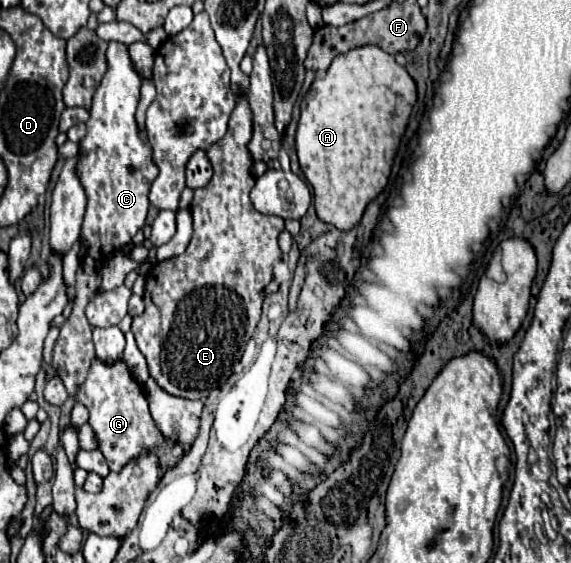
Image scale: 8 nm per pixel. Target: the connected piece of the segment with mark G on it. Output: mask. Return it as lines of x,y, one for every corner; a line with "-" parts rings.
93,359
85,383
77,387
75,399
87,407
89,425
97,435
99,451
105,455
111,471
121,471
129,459
137,459
137,455
145,455
145,451
153,451
153,455
157,455
161,469
175,467
185,455
185,449
179,443
157,431
157,423
153,423
153,417
149,415
143,387
133,379
125,361
105,365
99,359

